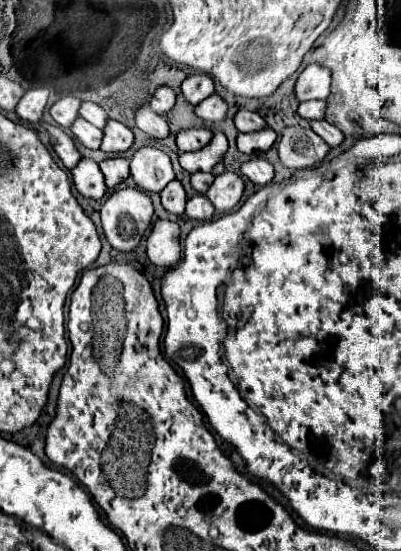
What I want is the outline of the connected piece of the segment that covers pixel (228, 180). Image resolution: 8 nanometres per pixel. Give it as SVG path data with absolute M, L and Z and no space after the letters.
M224 171L214 179L214 183L208 189L206 197L212 201L216 211L224 213L224 211L234 209L234 205L242 199L242 193L244 193L242 177L238 177L232 171Z

